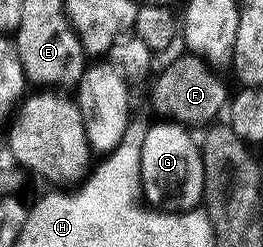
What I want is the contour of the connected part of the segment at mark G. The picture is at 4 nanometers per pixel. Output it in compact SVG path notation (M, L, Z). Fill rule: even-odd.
M173 122L147 127L140 158L142 195L151 209L159 212L189 212L203 203L205 172L199 145L187 129Z

